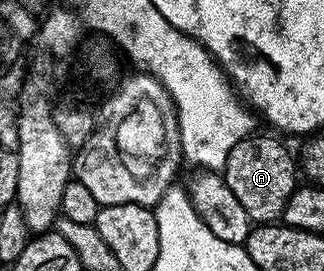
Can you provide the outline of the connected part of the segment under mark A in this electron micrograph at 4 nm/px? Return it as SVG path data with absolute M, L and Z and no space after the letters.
M254 134L235 142L227 154L223 175L227 186L231 186L231 194L239 198L254 225L280 221L291 194L299 187L299 168L294 153L292 156L273 136Z

